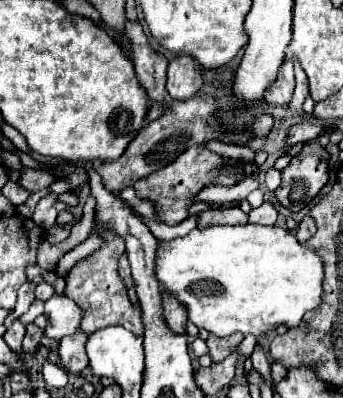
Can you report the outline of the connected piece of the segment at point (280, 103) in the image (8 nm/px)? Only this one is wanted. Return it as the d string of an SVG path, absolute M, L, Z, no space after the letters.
M286 55L284 63L280 65L278 77L276 81L266 89L264 99L268 105L272 107L286 107L292 99L292 91L294 91L294 71L292 71L292 61Z

